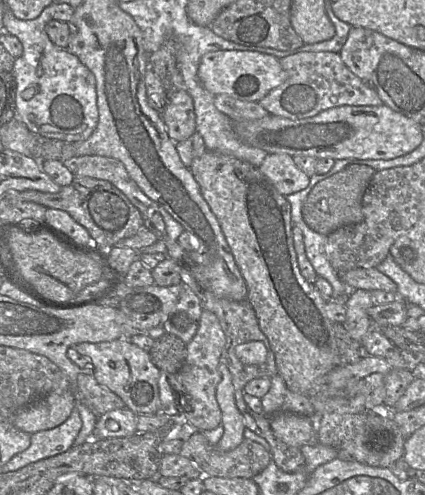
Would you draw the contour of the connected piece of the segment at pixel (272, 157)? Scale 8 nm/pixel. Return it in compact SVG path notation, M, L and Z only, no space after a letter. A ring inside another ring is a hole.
M268 154L258 168L283 196L305 189L310 181L288 154Z

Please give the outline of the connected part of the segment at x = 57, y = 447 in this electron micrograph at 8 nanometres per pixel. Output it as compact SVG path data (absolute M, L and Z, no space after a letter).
M76 408L61 425L32 434L29 447L12 457L1 467L1 472L16 471L33 462L66 452L74 446L81 430L82 419Z

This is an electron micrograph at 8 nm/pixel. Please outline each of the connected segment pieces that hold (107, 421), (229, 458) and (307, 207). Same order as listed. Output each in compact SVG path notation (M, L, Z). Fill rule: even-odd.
M121 409L106 412L97 417L91 438L97 439L128 437L137 432L137 415L130 409Z
M202 431L194 433L181 447L181 456L191 460L202 472L203 476L223 478L252 478L262 472L272 460L271 454L261 444L244 438L234 449L220 451L210 445Z
M349 164L339 172L318 182L302 205L302 217L313 231L328 236L337 229L362 221L362 198L375 170L362 164Z

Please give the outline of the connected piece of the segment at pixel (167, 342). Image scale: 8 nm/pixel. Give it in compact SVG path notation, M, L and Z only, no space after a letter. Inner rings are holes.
M163 333L155 339L148 353L160 371L175 374L183 366L187 350L186 344L180 338Z

